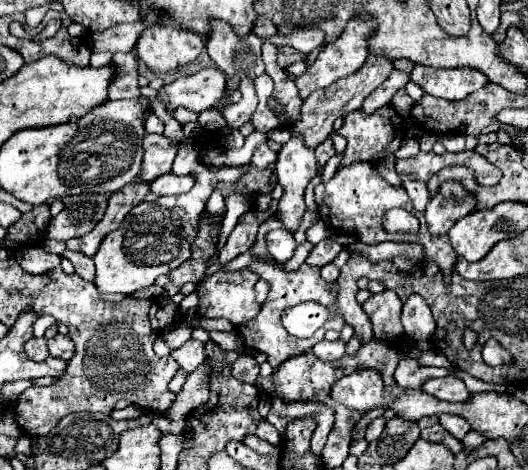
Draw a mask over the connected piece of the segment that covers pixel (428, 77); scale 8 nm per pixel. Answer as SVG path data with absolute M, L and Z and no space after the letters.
M415 66L411 80L419 84L427 94L447 100L463 100L467 94L487 84L487 76L475 68Z

